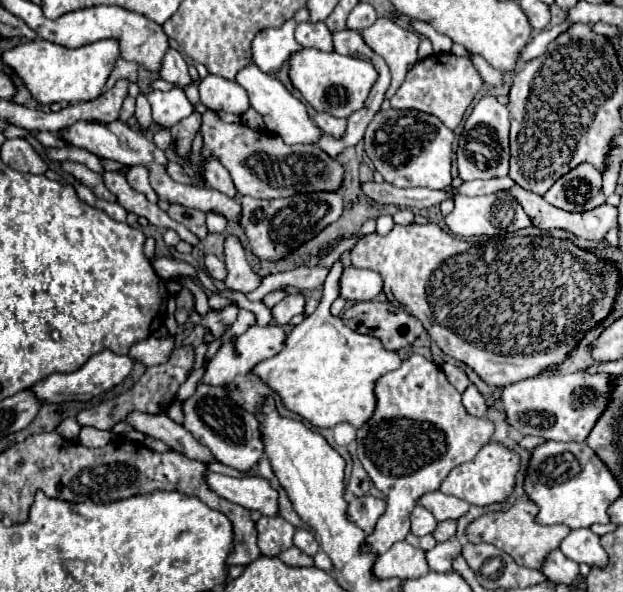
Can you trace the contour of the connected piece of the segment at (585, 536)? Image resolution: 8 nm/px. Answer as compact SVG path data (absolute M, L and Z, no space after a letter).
M590 528L570 530L570 534L560 542L560 550L564 556L578 564L588 566L604 566L606 564L606 552L600 546L600 536L596 536Z

